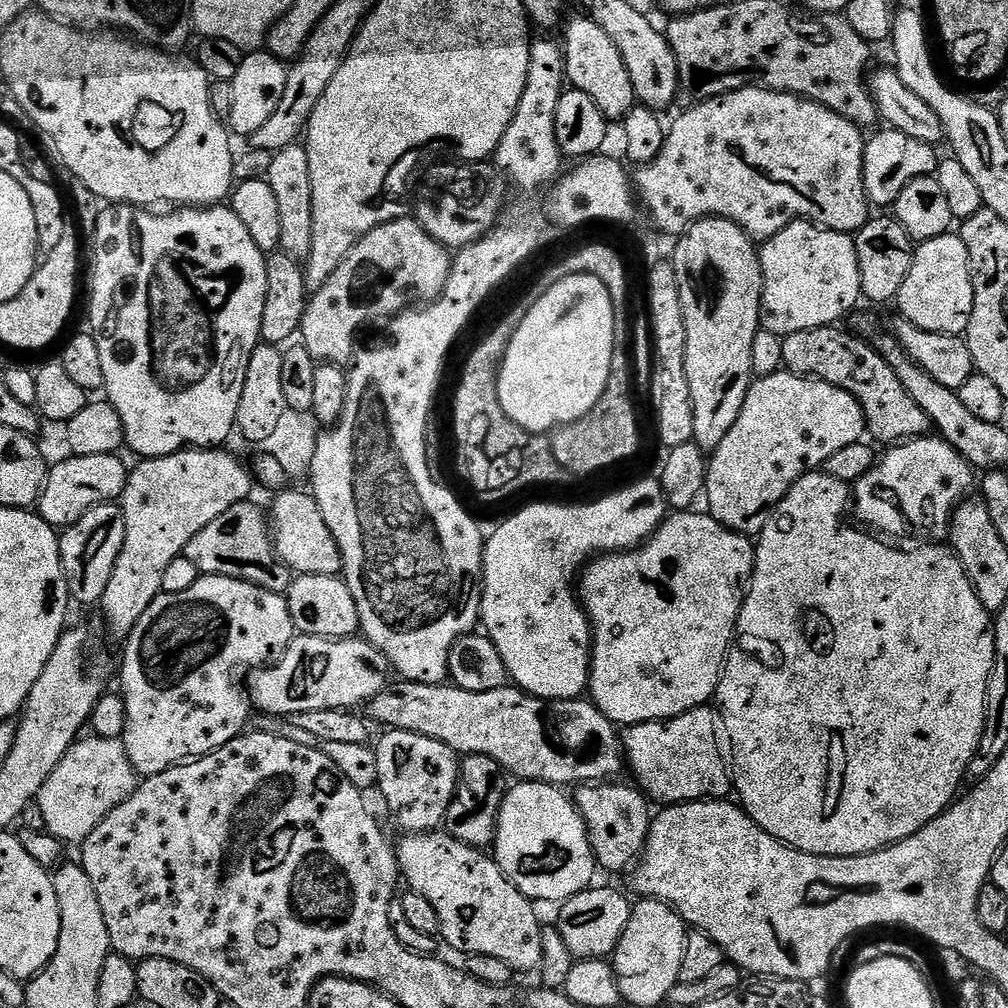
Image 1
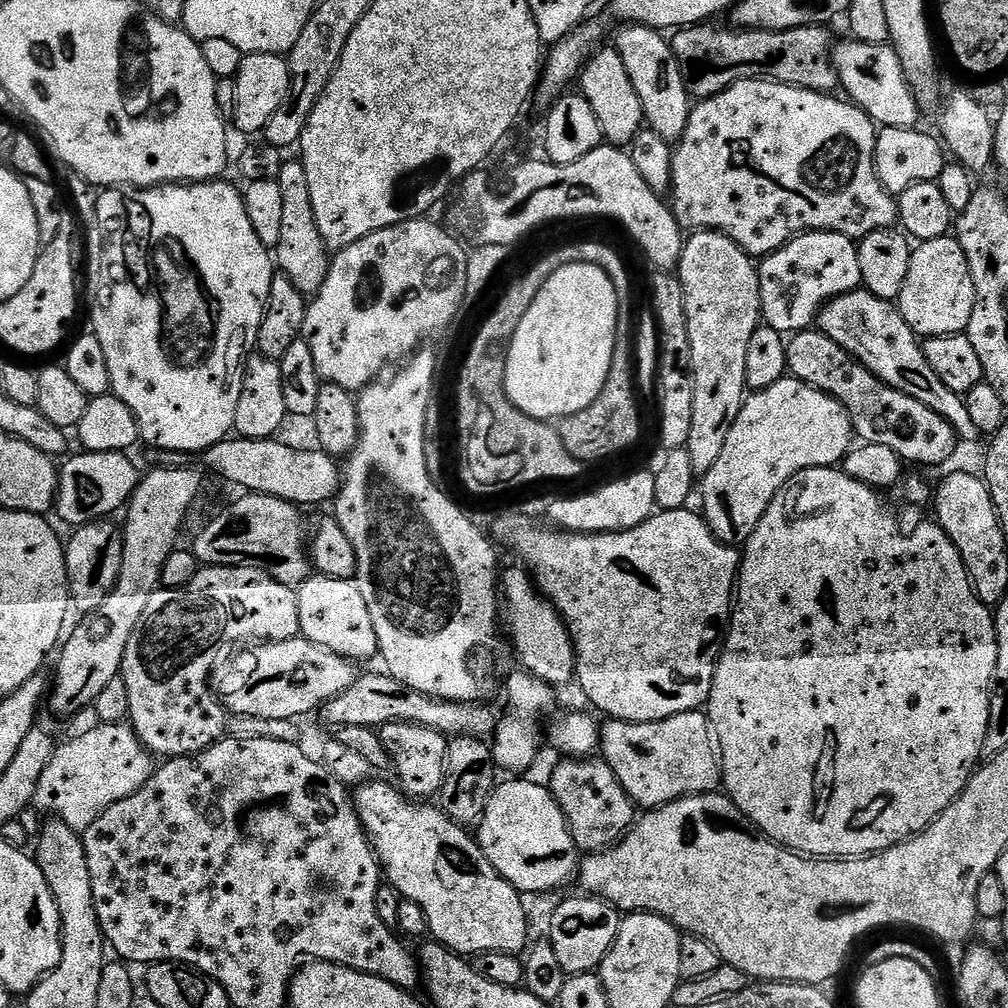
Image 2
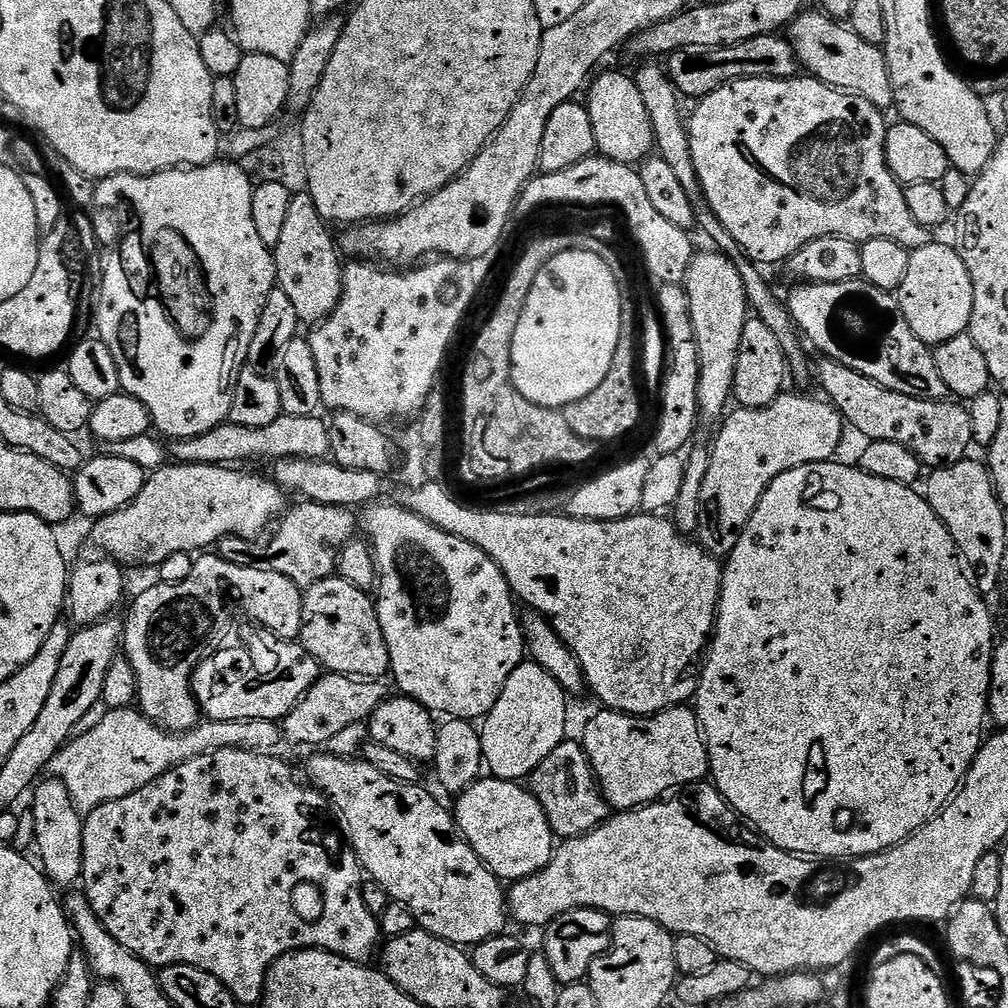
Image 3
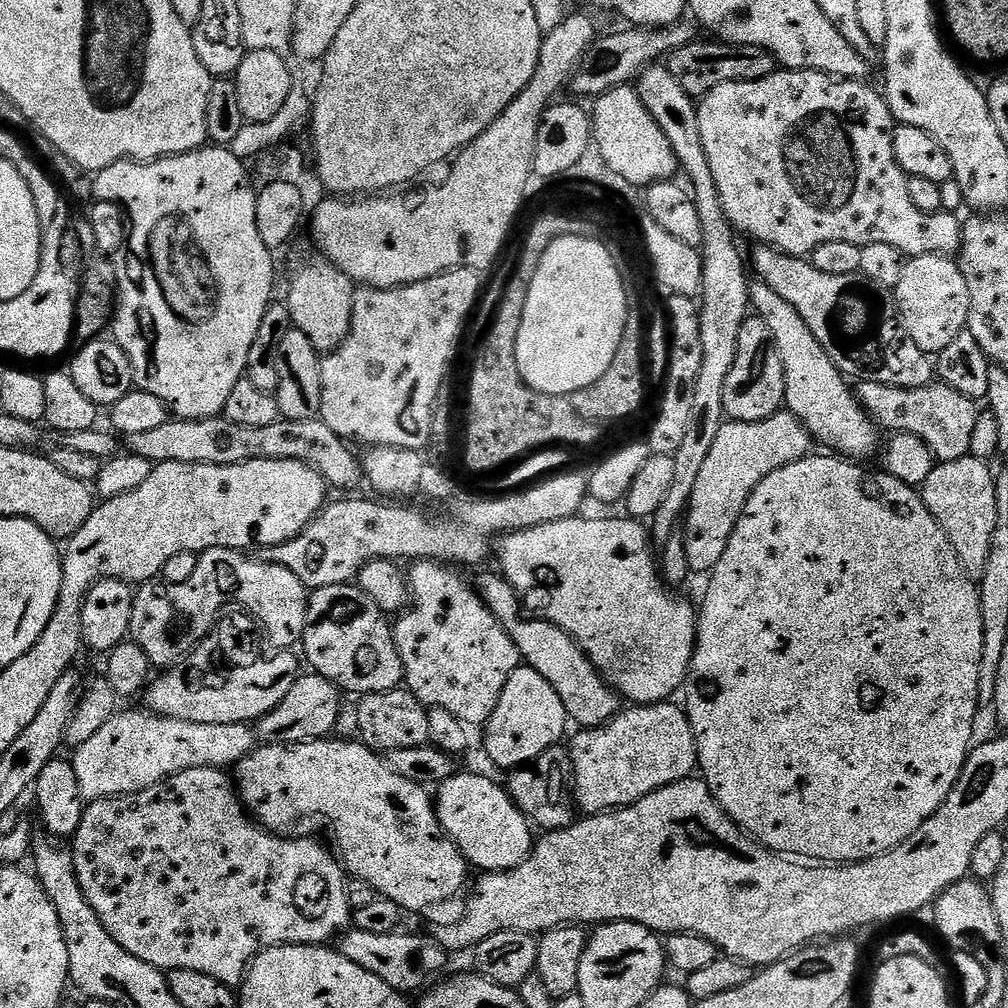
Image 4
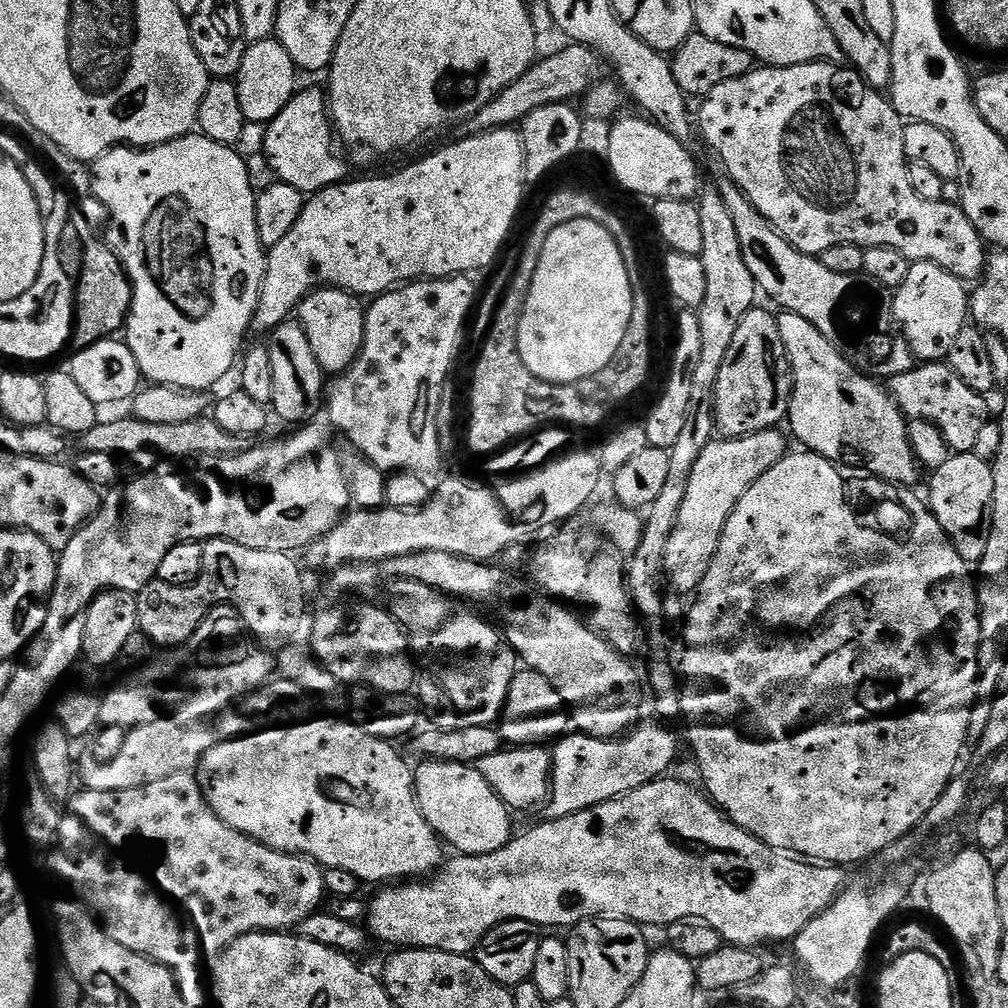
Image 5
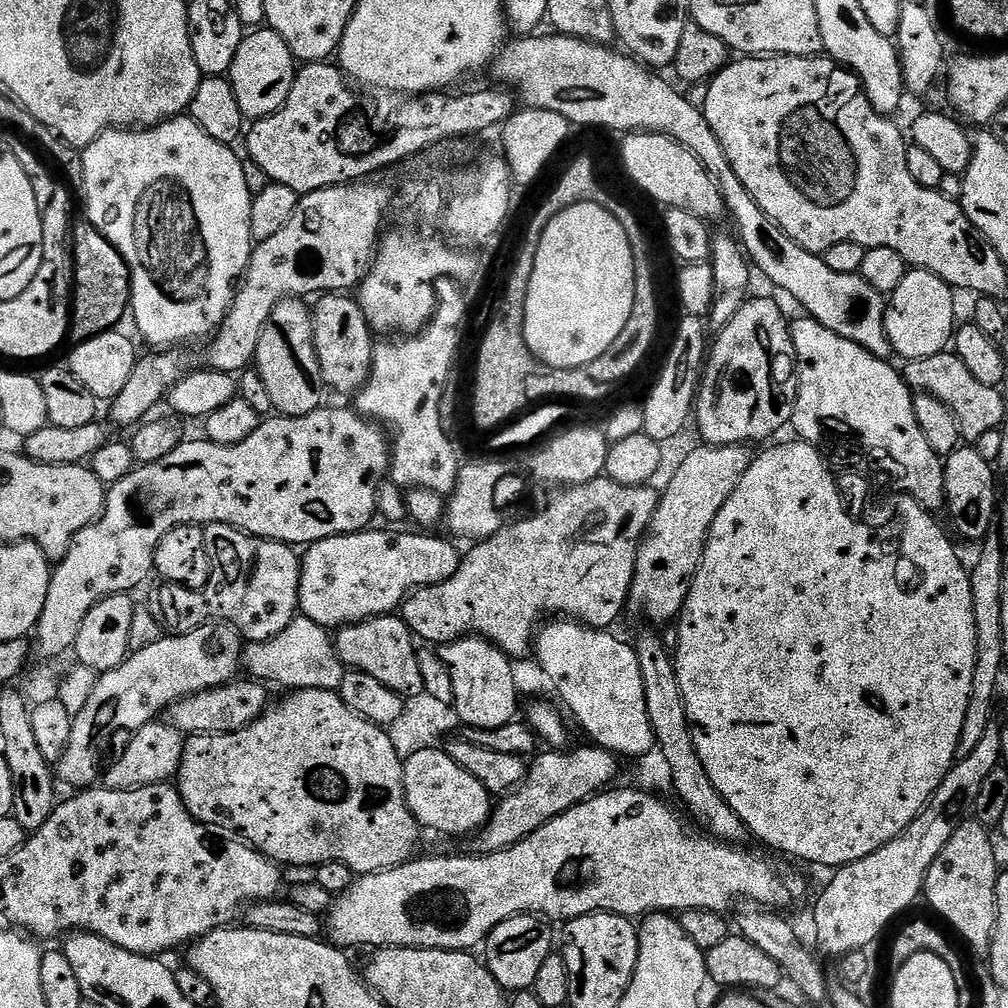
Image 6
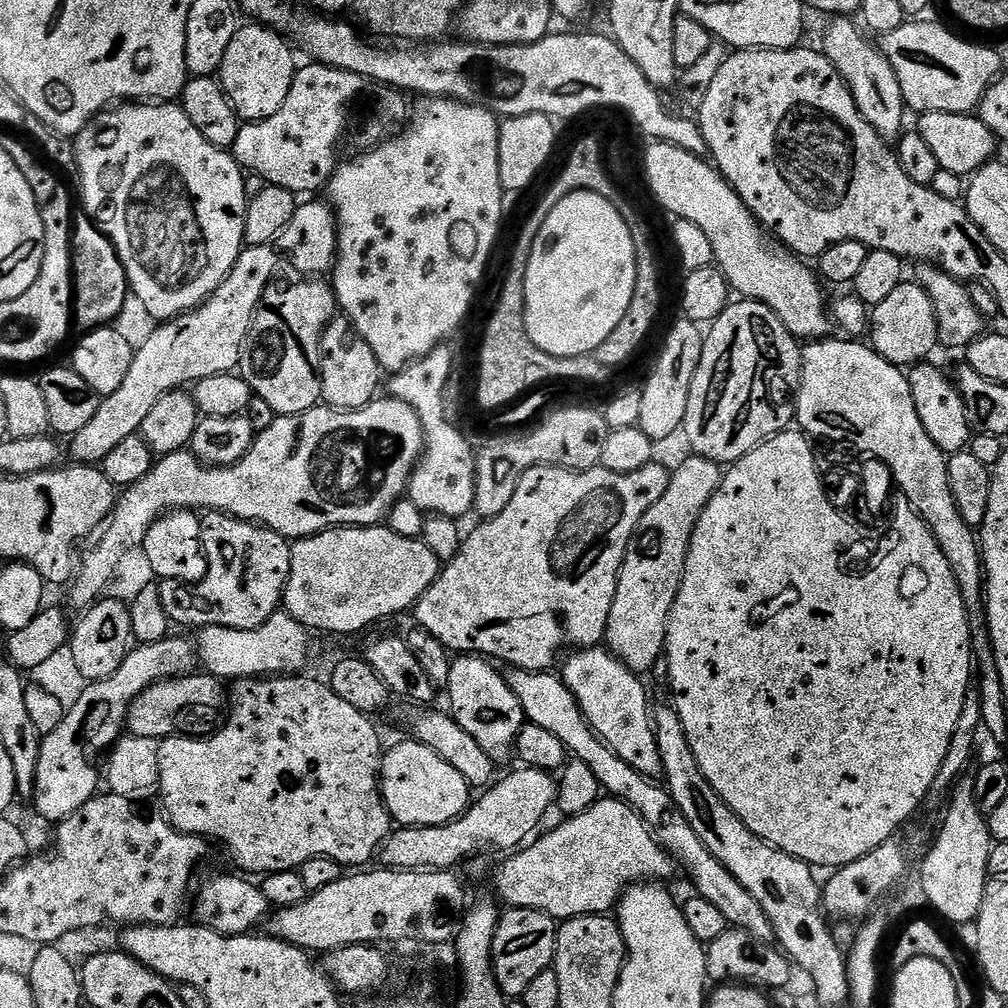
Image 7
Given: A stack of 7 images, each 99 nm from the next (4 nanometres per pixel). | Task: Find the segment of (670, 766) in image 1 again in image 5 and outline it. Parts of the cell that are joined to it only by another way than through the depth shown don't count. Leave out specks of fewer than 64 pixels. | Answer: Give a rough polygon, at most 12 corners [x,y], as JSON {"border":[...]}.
{"border":[[642,724],[611,740],[555,741],[551,819],[667,773],[675,734]]}

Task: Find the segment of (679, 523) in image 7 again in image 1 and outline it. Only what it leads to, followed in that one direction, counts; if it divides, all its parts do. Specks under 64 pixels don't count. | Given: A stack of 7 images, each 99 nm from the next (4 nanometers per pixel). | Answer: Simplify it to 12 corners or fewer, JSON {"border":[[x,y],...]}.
{"border":[[753,379],[708,460],[707,511],[755,537],[794,482],[861,443],[862,406]]}

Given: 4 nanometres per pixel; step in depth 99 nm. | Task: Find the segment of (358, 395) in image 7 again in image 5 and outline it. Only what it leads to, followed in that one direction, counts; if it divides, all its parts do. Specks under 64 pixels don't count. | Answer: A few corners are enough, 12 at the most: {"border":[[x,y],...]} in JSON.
{"border":[[338,288],[301,302],[298,322],[324,373],[364,341],[365,305]]}

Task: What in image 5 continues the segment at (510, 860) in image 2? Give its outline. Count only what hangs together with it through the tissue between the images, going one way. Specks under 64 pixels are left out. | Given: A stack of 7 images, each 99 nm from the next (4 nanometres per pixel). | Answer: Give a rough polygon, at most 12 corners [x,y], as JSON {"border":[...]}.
{"border":[[474,766],[414,772],[420,813],[445,845],[489,856],[510,809]]}

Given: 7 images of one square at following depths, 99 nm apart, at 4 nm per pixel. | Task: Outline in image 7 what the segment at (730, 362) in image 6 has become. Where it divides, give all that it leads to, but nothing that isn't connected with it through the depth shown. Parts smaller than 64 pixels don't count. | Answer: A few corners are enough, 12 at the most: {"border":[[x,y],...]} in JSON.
{"border":[[756,300],[704,337],[682,436],[731,466],[796,420],[802,348]]}

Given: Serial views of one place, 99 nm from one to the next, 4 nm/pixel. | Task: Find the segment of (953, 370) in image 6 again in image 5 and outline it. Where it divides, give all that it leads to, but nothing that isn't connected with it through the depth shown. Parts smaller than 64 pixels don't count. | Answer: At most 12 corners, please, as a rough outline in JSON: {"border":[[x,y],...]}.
{"border":[[947,362],[887,381],[909,421],[929,420],[953,453],[989,419],[983,395]]}

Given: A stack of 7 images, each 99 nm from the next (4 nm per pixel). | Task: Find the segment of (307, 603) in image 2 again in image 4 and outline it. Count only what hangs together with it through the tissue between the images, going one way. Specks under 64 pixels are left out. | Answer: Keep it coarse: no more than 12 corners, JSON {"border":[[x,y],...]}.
{"border":[[358,586],[309,595],[303,659],[345,693],[394,690],[389,617]]}

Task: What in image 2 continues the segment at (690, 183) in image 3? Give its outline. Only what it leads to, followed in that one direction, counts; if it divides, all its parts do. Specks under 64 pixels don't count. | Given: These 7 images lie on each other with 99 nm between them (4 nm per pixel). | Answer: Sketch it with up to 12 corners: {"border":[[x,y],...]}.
{"border":[[628,22],[612,42],[645,125],[677,143],[692,100],[671,43]]}

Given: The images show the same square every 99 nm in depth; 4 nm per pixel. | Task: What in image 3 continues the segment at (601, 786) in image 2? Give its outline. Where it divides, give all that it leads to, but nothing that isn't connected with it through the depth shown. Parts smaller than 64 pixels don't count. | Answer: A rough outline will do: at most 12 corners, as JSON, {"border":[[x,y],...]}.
{"border":[[565,738],[532,771],[553,837],[610,815],[583,743]]}

